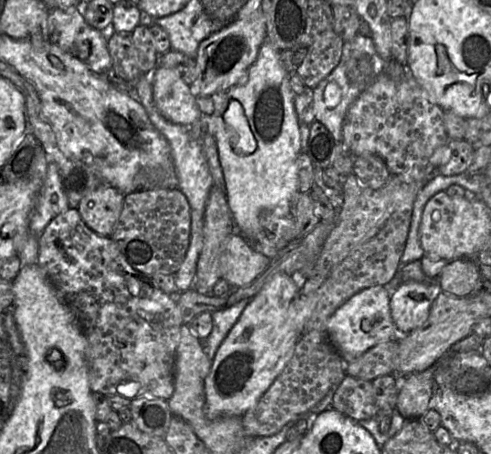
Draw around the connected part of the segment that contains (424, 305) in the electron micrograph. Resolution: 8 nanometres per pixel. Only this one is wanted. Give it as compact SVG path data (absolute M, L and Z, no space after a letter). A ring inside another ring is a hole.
M399 284L390 296L390 312L400 335L406 335L425 323L432 303L439 293L437 284Z

